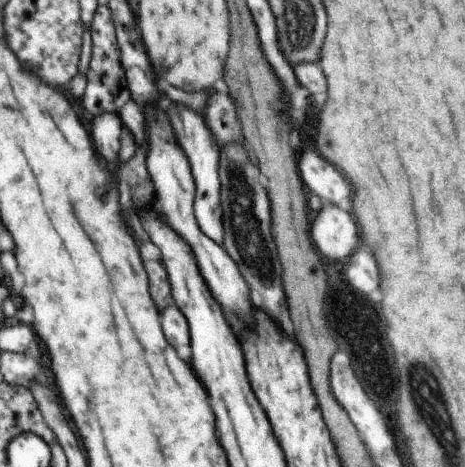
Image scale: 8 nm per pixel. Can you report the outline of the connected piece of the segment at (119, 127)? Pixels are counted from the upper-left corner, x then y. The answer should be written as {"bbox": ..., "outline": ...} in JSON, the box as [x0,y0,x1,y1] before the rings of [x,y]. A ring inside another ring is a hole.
{"bbox":[93,113,123,161],"outline":[[[101,113],[95,117],[93,125],[93,139],[97,145],[97,151],[107,161],[117,161],[119,149],[121,149],[121,135],[123,135],[123,121],[116,113]]]}

